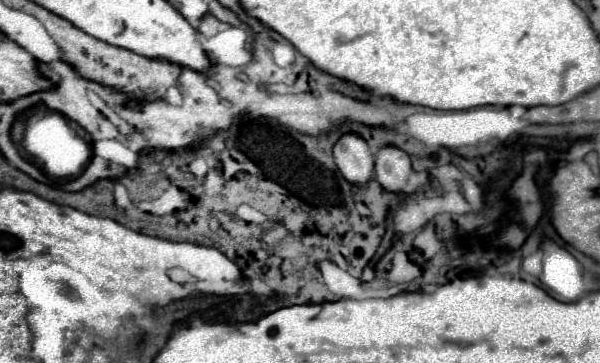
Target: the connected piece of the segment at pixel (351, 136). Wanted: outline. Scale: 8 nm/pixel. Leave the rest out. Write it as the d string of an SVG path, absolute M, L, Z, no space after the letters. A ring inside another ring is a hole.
M344 133L332 147L340 173L354 185L364 185L374 171L374 155L356 133Z

